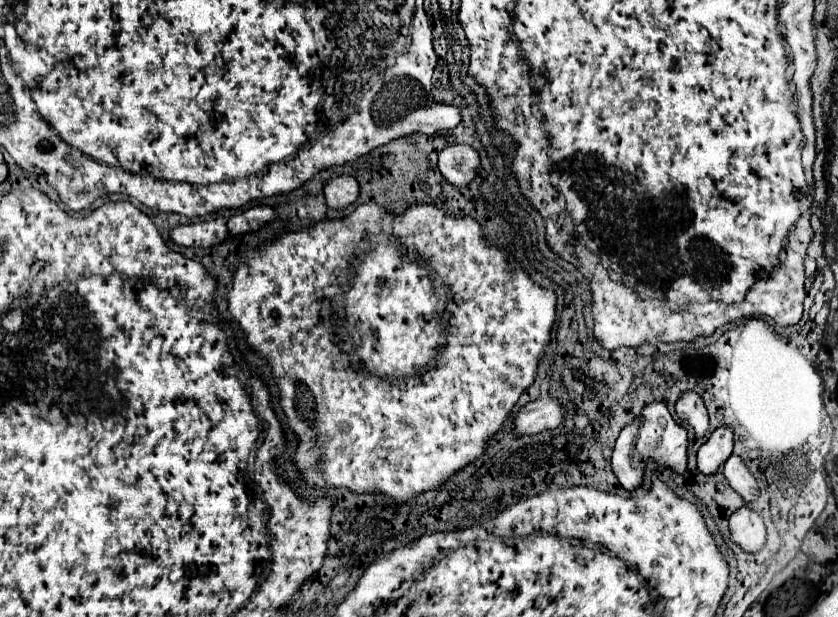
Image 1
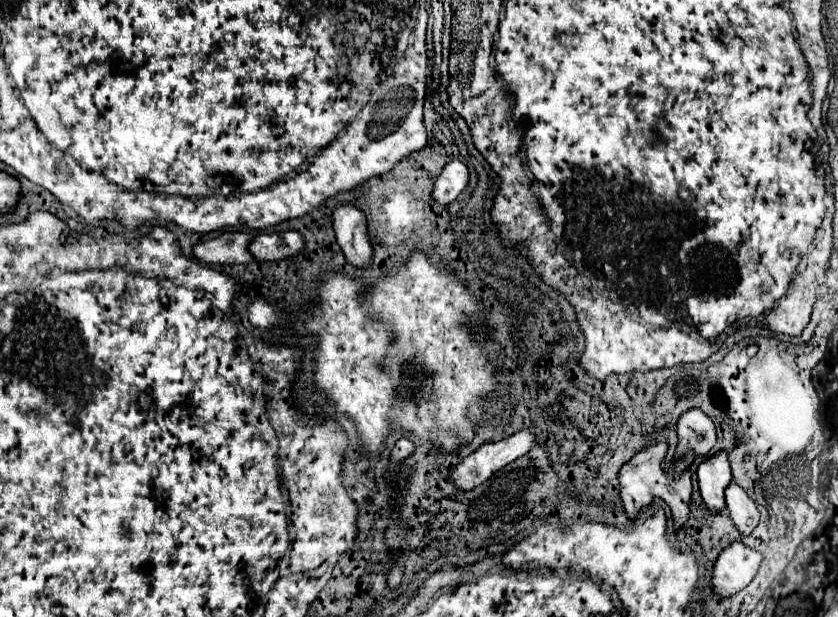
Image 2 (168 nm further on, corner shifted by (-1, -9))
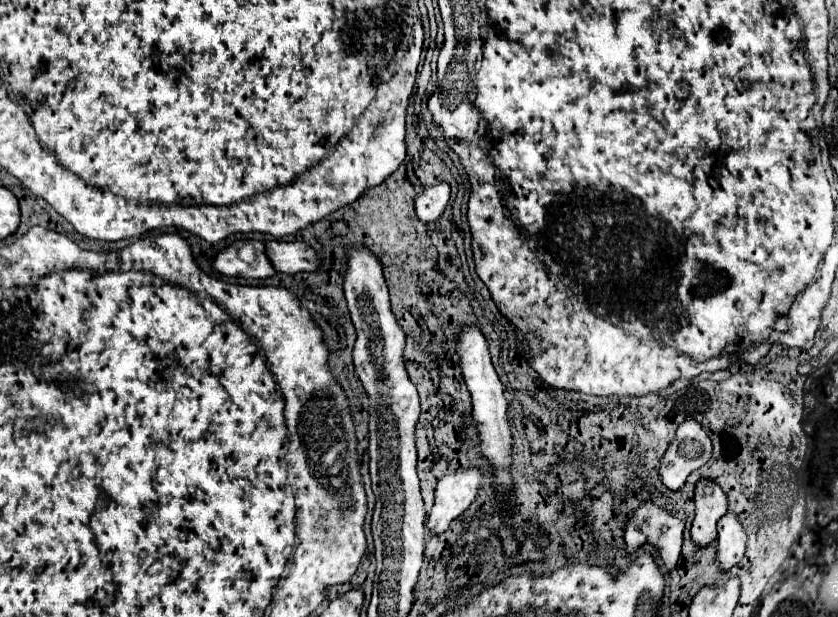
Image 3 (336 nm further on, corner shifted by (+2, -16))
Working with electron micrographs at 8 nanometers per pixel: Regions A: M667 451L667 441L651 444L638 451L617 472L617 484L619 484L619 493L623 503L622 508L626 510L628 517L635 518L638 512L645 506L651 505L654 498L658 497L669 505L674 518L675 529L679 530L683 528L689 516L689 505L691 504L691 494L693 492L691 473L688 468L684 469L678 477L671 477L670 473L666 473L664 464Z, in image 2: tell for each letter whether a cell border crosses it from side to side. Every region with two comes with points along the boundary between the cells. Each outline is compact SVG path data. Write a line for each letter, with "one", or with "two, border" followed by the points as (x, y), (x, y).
A: one

